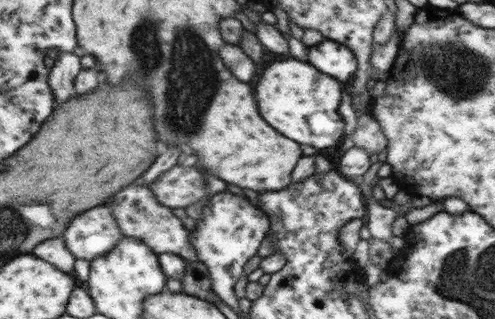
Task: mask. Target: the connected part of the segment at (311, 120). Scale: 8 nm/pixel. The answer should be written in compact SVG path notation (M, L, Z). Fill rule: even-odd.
M297 60L273 62L261 72L255 92L259 92L263 120L267 120L271 128L279 128L279 132L283 132L283 136L289 140L307 144L311 148L331 148L343 136L343 120L337 114L341 84L335 78L321 74L313 66Z

